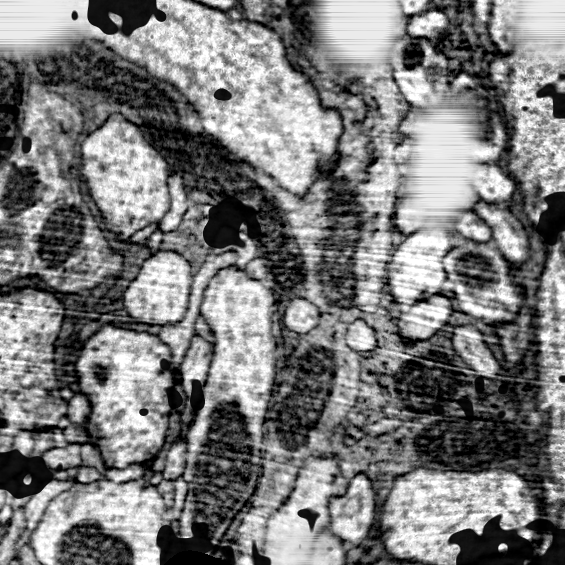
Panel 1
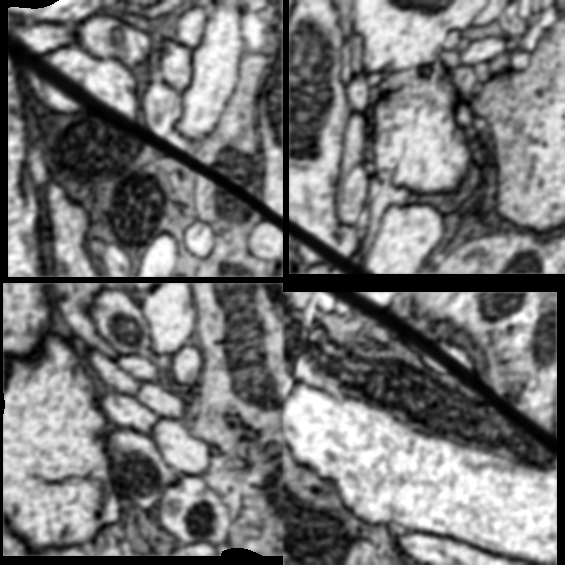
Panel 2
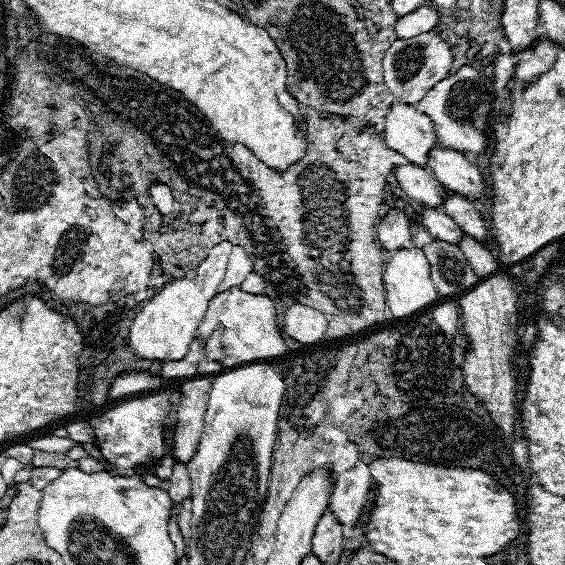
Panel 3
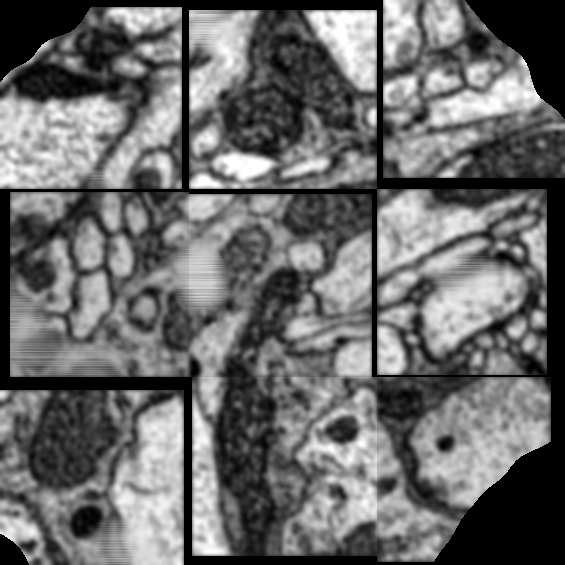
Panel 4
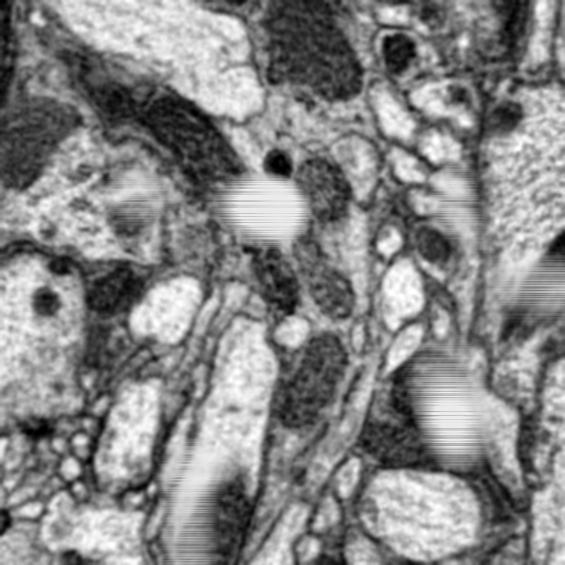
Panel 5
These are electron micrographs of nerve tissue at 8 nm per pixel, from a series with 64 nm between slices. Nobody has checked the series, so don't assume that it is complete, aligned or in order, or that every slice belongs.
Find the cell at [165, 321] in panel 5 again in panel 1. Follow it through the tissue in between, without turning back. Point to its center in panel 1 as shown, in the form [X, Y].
[160, 295]

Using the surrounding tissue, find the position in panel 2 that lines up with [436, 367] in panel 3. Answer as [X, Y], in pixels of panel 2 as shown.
[123, 210]

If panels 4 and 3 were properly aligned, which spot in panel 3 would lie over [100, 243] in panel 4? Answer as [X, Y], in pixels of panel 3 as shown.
[437, 172]

